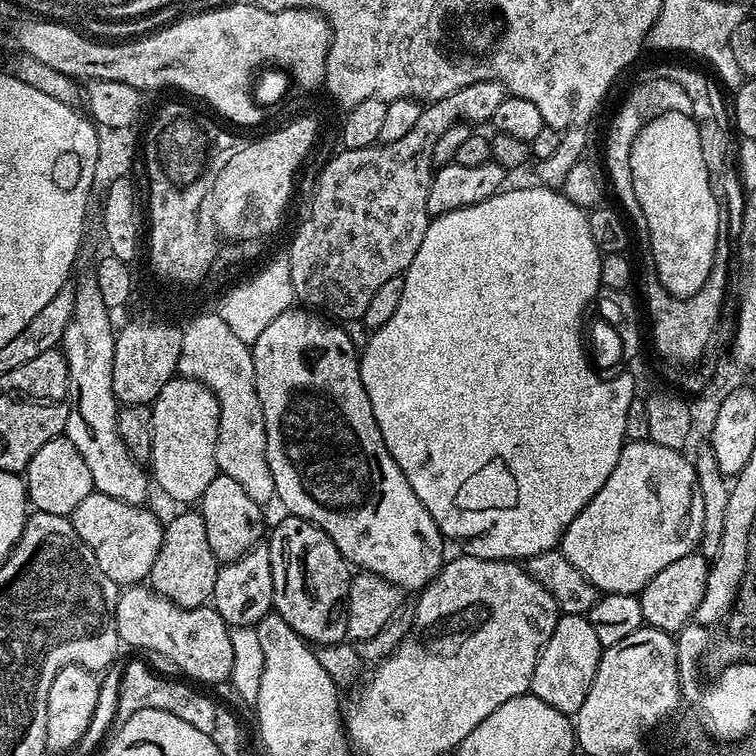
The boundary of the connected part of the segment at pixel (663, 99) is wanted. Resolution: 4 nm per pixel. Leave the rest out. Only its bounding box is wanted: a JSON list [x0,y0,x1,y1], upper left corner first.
[602,79,692,238]

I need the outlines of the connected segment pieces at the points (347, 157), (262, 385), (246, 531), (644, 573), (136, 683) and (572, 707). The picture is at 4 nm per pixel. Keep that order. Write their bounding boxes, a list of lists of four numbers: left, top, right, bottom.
[[286,80,505,322],[250,310,446,594],[198,474,266,564],[558,439,704,594],[115,658,218,736],[531,615,601,717]]

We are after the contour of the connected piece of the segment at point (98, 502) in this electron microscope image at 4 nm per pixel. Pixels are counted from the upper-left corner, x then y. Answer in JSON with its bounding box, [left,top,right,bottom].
[70,490,164,586]

